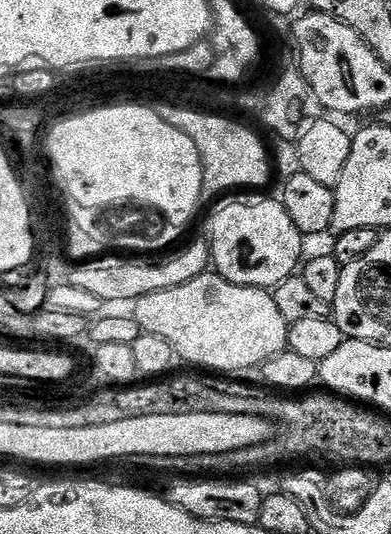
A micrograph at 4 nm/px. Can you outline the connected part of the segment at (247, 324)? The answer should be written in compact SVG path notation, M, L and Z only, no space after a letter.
M206 274L183 286L141 296L132 305L131 315L137 320L142 333L162 336L180 359L182 356L189 364L214 368L217 372L256 369L272 356L286 351L289 342L289 323L283 314L279 314L279 306L275 306L272 291L232 284L216 274Z

